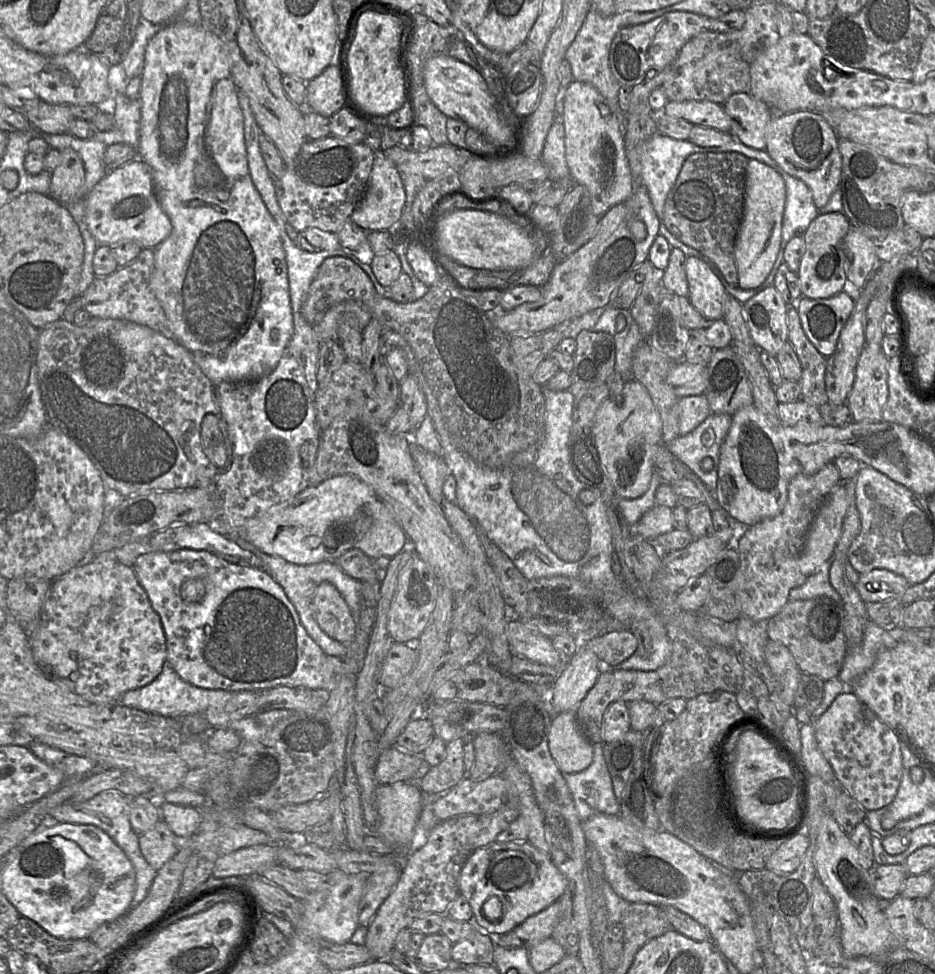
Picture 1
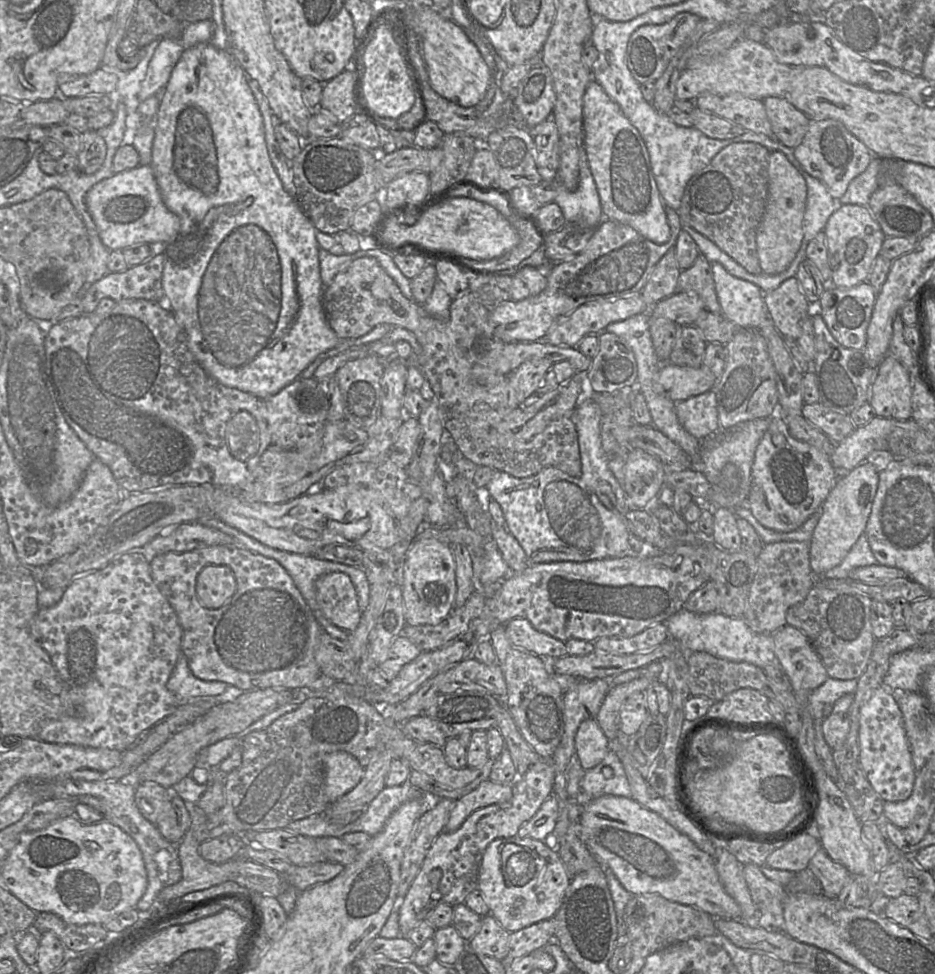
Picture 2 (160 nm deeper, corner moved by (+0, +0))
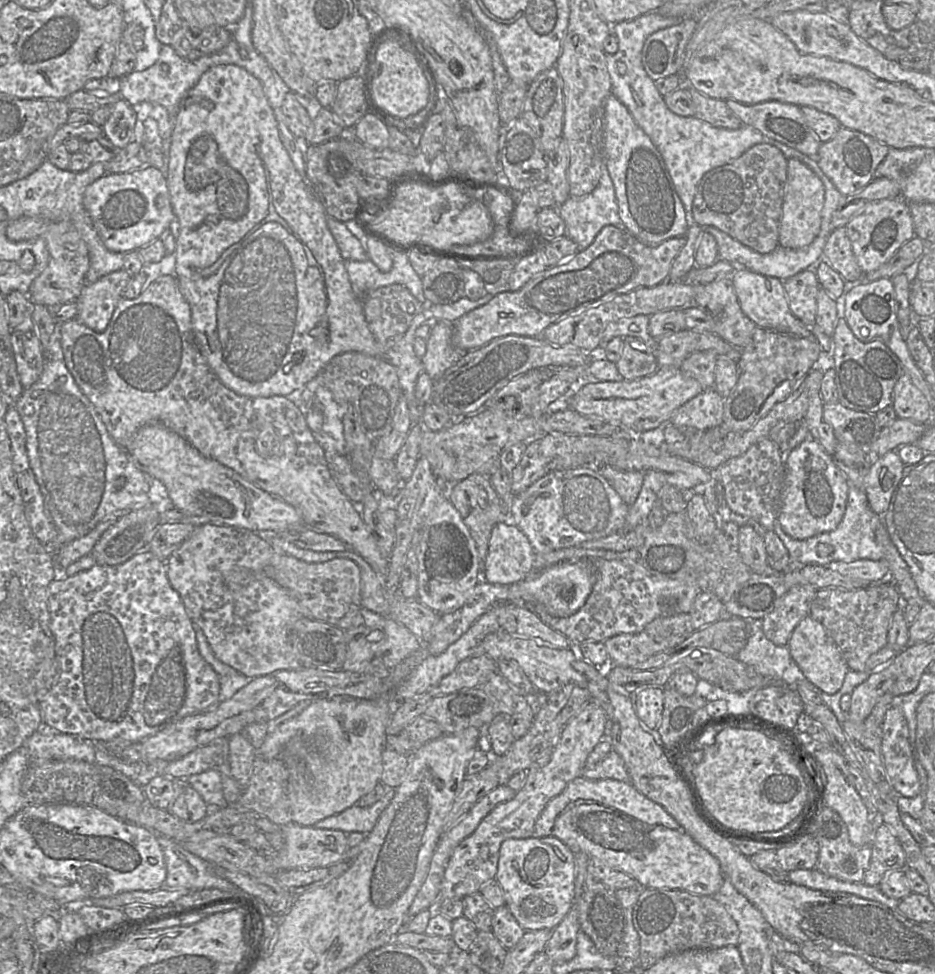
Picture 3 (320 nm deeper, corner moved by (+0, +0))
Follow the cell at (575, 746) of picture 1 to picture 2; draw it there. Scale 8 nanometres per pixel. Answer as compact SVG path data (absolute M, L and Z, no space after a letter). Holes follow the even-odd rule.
M584 720L575 736L575 755L579 758L583 769L596 767L609 750L609 740L596 720Z

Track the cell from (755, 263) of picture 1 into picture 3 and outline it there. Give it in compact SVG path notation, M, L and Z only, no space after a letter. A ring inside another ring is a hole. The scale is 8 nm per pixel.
M788 159L778 245L790 249L809 245L819 232L823 203L824 188L821 180L798 159Z

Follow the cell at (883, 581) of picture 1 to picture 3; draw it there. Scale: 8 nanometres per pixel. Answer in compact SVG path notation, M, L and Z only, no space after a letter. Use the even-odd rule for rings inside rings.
M860 559L852 562L833 561L826 567L843 576L867 580L869 582L878 581L890 575L889 564L885 559L876 561Z

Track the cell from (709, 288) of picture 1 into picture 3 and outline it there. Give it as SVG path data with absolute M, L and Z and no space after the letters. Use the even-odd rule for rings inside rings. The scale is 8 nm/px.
M737 268L730 276L730 279L732 280L742 311L757 327L797 337L814 337L812 327L804 325L790 311L782 280L764 276L745 268Z

